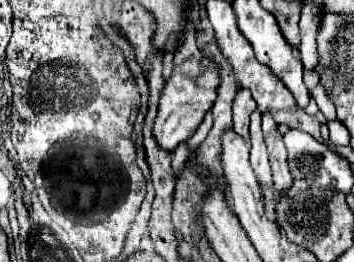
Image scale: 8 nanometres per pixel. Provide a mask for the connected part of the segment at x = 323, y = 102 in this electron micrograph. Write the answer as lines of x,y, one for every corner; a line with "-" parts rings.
322,85
314,87
312,97
316,99
316,103
318,103
320,111
324,113
324,117
326,117
328,121
334,121
334,119
336,119
336,107
334,107
334,103
332,103
332,99
330,99
330,95
328,95
326,87
322,87

